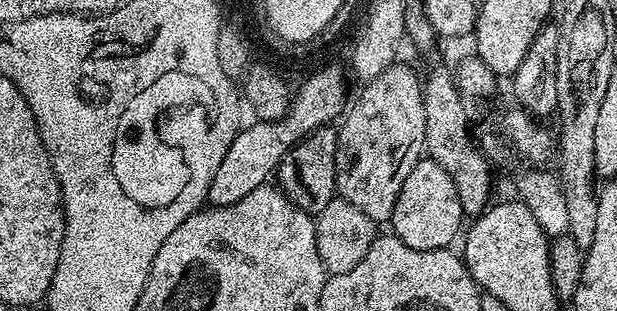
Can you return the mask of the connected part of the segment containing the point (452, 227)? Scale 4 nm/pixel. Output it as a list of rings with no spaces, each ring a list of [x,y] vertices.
[[[420,158],[414,169],[410,169],[406,181],[402,181],[402,189],[398,189],[390,220],[391,234],[397,235],[403,243],[410,245],[410,249],[448,249],[453,246],[456,234],[457,239],[461,234],[464,222],[466,223],[466,216],[462,201],[458,201],[458,189],[454,189],[454,181],[450,181],[446,169],[442,169],[442,165],[432,159]]]

